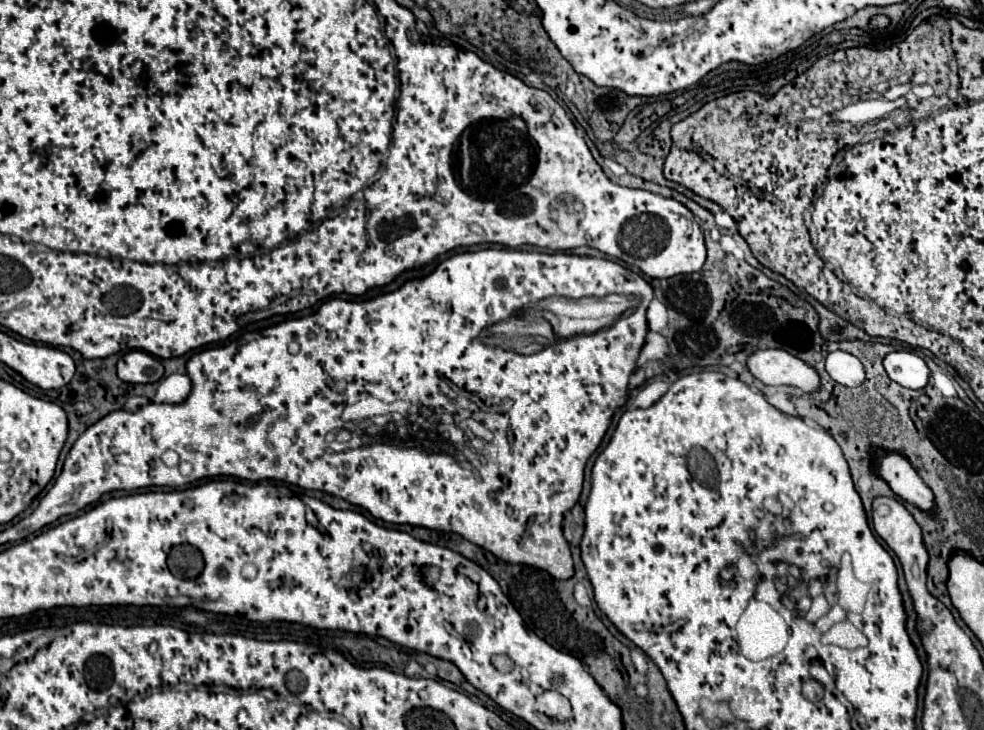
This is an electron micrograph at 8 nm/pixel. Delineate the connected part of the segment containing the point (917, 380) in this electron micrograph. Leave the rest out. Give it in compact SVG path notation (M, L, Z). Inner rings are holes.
M894 350L894 352L886 354L882 364L884 364L884 370L888 372L890 380L894 380L906 388L920 390L928 384L930 370L928 370L926 362L910 350Z

